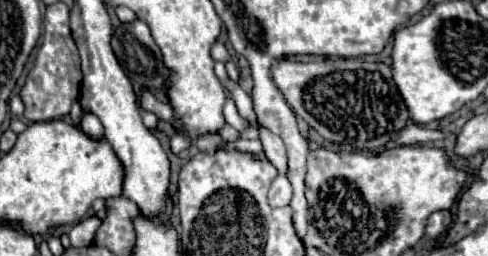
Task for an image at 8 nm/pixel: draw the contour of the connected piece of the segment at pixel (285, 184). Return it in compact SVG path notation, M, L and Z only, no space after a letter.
M277 176L269 188L269 204L271 206L287 206L291 202L293 190L285 176Z

